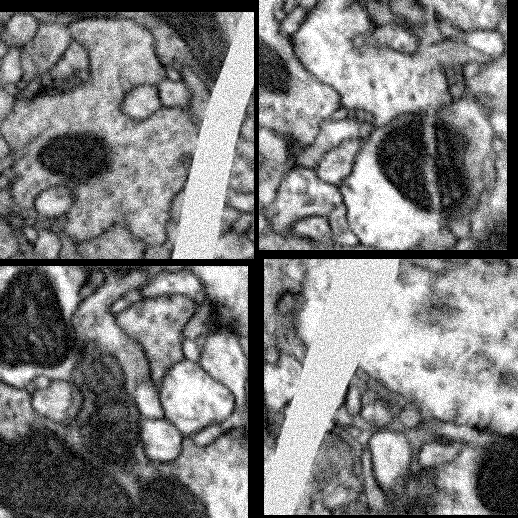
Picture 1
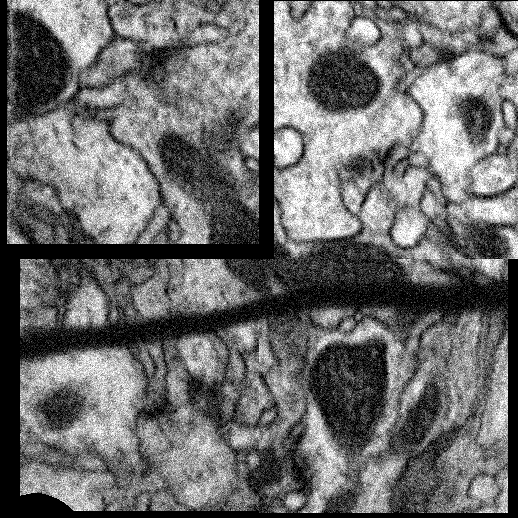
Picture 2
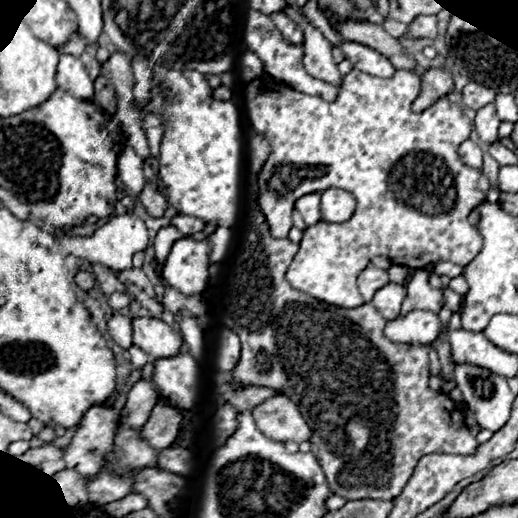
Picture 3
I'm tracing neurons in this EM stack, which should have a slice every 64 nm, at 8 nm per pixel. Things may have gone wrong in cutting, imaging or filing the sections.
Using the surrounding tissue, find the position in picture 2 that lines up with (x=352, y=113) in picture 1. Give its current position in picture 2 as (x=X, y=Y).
(x=98, y=114)

